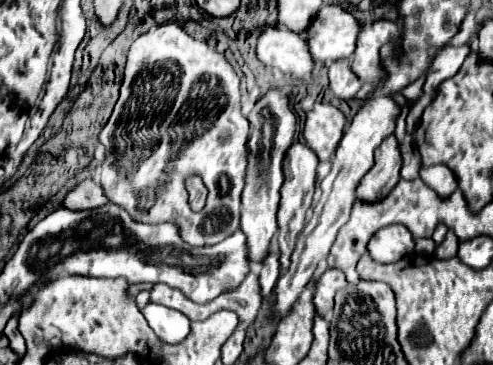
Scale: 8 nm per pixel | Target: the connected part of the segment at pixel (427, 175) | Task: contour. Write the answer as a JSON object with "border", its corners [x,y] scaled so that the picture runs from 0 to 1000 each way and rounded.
{"border":[[[897,449],[880,452],[880,458],[856,458],[850,485],[888,534],[913,534],[929,518],[929,496],[921,490],[921,474],[909,458],[897,458]]]}

